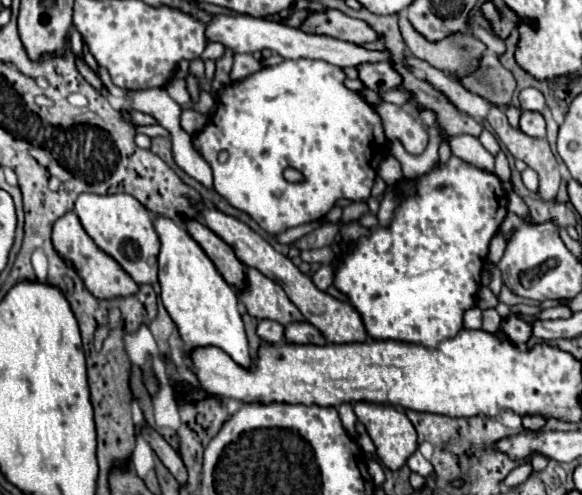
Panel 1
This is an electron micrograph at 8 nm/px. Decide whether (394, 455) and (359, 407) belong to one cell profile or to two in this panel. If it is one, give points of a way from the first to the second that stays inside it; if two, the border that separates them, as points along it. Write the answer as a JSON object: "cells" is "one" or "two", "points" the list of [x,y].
{"cells":"one","points":[[391,455],[384,426]]}

